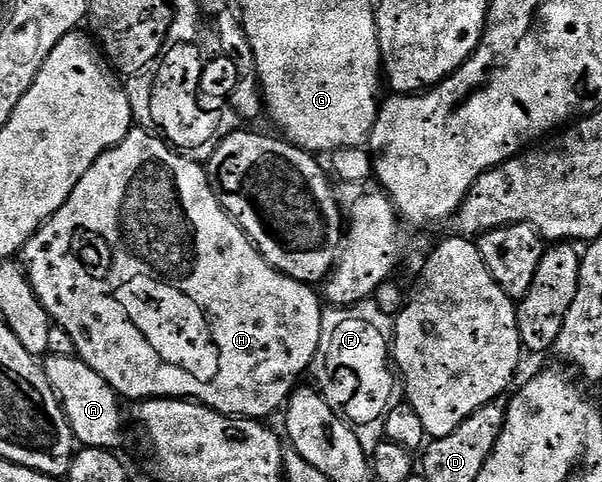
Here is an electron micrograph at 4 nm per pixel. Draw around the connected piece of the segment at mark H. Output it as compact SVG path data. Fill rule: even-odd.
M133 129L128 132L123 141L116 147L112 147L105 155L100 155L94 161L94 165L90 165L88 172L81 177L78 185L70 193L70 197L62 205L62 209L58 209L53 215L45 221L43 227L37 231L36 236L26 244L22 252L22 266L26 272L26 278L30 281L30 285L34 289L34 293L38 297L38 301L44 308L48 310L49 317L52 318L55 326L66 329L66 333L70 333L70 337L74 337L74 345L76 346L76 355L84 360L86 365L90 365L90 369L94 369L94 373L98 373L105 379L114 390L116 394L123 397L125 400L139 401L141 399L190 399L198 403L203 403L205 407L212 407L216 411L221 411L224 415L235 415L241 419L258 419L261 421L267 420L267 415L272 415L276 410L279 412L281 408L287 404L289 395L292 394L294 388L297 386L300 374L307 372L312 366L316 350L318 349L318 341L322 333L322 317L325 313L325 308L320 307L322 299L319 294L316 295L311 286L306 283L299 283L294 277L282 274L278 269L274 269L262 257L262 253L257 247L246 237L244 230L239 227L230 217L230 213L226 213L226 209L218 201L218 197L214 193L214 189L208 180L208 172L203 166L200 167L194 160L190 159L187 154L179 155L174 151L168 143L165 142L161 136L152 134L151 131L143 129Z

